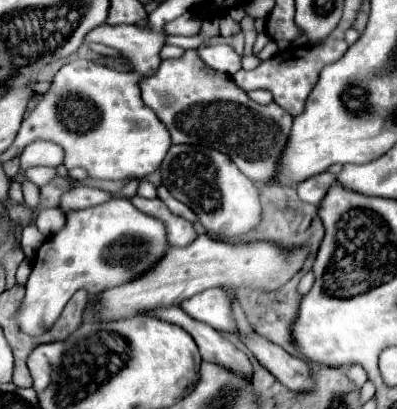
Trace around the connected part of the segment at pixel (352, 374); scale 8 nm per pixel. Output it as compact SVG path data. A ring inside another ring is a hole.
M351 365L349 371L347 371L347 377L353 381L353 385L355 385L357 389L367 381L367 375L365 375L365 371L363 371L359 365Z

